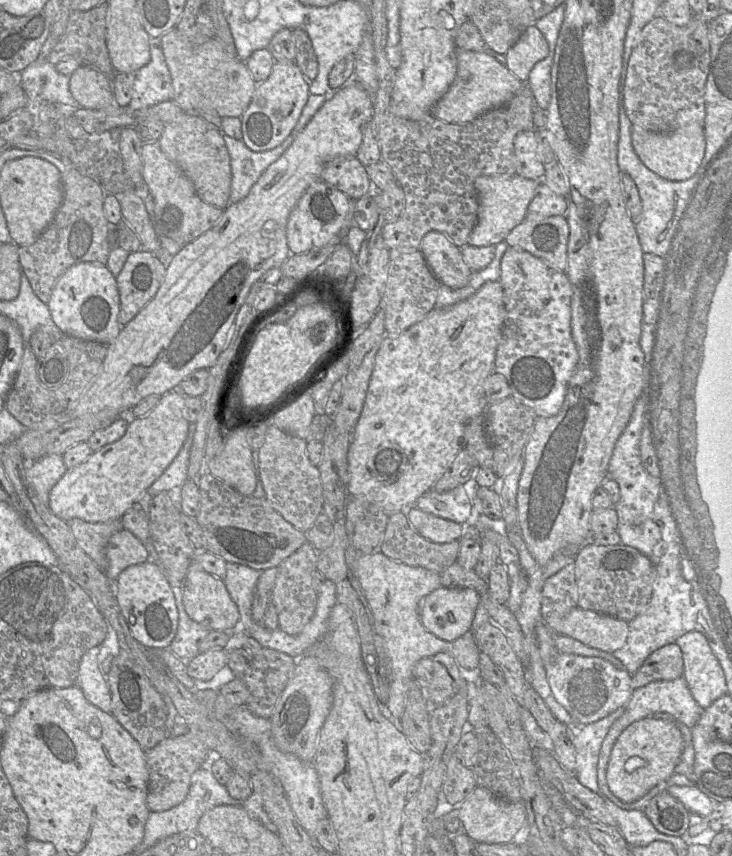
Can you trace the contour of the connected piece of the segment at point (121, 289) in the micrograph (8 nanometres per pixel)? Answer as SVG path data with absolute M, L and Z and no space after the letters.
M140 249L129 253L120 273L116 276L120 309L118 321L126 325L154 297L165 273L167 261Z

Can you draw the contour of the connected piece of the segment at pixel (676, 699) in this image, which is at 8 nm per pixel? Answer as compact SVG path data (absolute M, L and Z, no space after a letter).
M683 677L676 678L669 681L653 681L648 683L645 686L639 687L632 692L632 695L626 705L624 706L623 714L616 719L610 726L599 751L599 756L597 760L597 784L601 792L617 807L624 810L639 810L643 811L647 804L652 798L657 796L663 791L666 791L670 786L668 782L660 782L654 788L652 788L648 793L646 793L640 799L634 802L623 802L618 799L610 791L607 780L606 780L606 771L607 764L611 750L614 743L616 742L619 735L633 722L638 721L642 718L653 716L655 714L669 715L677 724L684 724L688 728L693 729L697 721L699 720L703 708L694 700L689 687Z

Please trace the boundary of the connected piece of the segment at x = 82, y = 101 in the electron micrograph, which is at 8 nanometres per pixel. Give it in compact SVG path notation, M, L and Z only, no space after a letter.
M82 65L69 77L69 90L82 108L101 109L114 103L112 79L98 69Z

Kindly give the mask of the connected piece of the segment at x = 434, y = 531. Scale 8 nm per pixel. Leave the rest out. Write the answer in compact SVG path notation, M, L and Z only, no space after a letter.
M416 507L410 508L407 512L407 520L417 533L434 543L449 543L459 540L465 526L431 513L423 512Z

